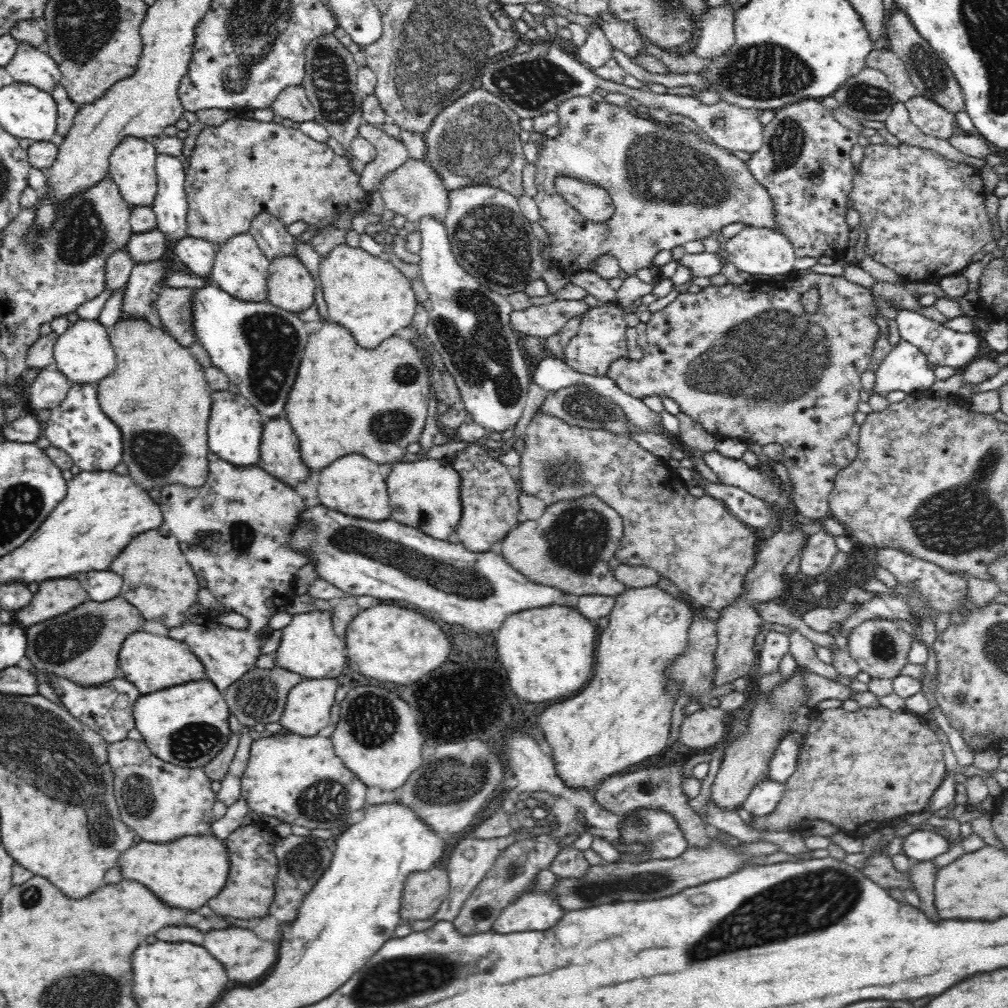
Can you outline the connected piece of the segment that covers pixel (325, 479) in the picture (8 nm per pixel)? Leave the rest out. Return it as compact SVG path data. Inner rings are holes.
M348 454L344 458L338 458L336 462L332 462L318 473L317 493L322 505L345 515L354 515L376 522L391 518L387 483L377 462L364 458L362 454Z

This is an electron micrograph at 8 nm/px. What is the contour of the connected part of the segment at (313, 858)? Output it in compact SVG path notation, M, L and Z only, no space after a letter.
M294 834L281 838L275 845L274 853L279 861L279 869L275 880L275 899L270 905L269 914L280 923L291 923L296 918L304 898L310 894L310 890L318 882L321 874L330 866L333 853L326 846L326 840L318 836L295 836Z

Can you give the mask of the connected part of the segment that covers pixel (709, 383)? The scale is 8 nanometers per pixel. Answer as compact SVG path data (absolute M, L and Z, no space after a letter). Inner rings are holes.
M808 271L798 277L788 277L784 282L780 281L780 284L758 283L758 286L751 286L747 283L741 285L732 283L726 285L712 284L709 287L702 288L699 293L680 292L676 296L676 300L672 300L668 306L653 312L650 320L645 323L649 346L644 351L644 358L642 360L631 360L629 357L620 358L620 360L612 362L606 376L614 381L618 389L634 398L641 399L654 395L672 398L678 403L683 414L690 416L717 438L737 438L760 444L760 446L770 444L770 442L782 444L783 456L793 488L792 497L800 516L807 521L824 520L831 516L828 501L835 486L836 474L842 468L850 466L858 455L859 429L861 426L858 425L854 416L859 411L858 402L861 401L860 391L863 388L861 386L861 375L868 371L868 365L870 365L878 336L880 336L880 328L874 319L876 314L878 314L878 307L874 305L871 290L848 281L843 275L831 276ZM816 284L819 290L819 308L816 314L810 314L804 309L800 298Z

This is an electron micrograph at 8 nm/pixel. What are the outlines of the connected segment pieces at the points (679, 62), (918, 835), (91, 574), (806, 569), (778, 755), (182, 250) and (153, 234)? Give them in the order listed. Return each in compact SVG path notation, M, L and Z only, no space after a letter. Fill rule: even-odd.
M642 37L644 45L646 45L646 50L648 53L659 59L664 65L669 68L670 72L676 74L684 73L699 73L705 70L706 62L703 58L700 58L694 52L688 52L686 54L675 55L673 52L668 52L658 46L654 46L650 40Z
M916 830L904 837L902 854L912 862L932 861L937 856L949 851L949 839L929 830Z
M95 570L76 574L76 578L89 594L89 598L104 602L122 592L123 578L111 570Z
M821 528L819 533L808 536L799 562L799 570L802 571L802 574L815 577L828 571L836 552L839 551L834 534L834 531L828 533Z
M796 731L788 732L782 738L769 762L769 780L785 783L794 774L803 740L804 734Z
M184 237L175 246L175 253L184 269L194 276L207 279L212 270L218 247L202 238Z
M156 228L148 232L133 233L125 247L134 262L162 260L166 255L168 240L166 240L166 235Z

